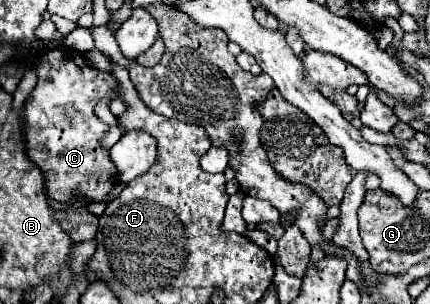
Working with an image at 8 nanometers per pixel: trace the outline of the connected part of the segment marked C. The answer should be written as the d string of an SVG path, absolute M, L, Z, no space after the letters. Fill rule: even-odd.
M53 48L45 50L37 58L37 86L25 100L25 138L29 158L43 170L47 182L47 196L57 202L69 202L75 194L83 194L93 202L109 202L109 192L117 184L117 170L109 158L109 150L101 146L101 138L107 134L109 126L97 118L95 104L113 94L121 96L119 80L109 74L93 68L87 58L75 54L71 48Z

